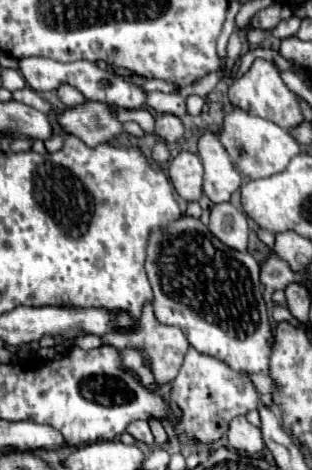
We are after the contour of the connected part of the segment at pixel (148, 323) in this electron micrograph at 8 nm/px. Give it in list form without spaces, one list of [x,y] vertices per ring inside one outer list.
[[[151,303],[145,305],[145,311],[143,311],[143,317],[141,317],[141,331],[139,333],[133,333],[133,335],[121,335],[121,333],[105,333],[101,335],[103,343],[105,345],[111,345],[115,349],[123,349],[123,347],[131,347],[131,349],[143,349],[151,361],[151,371],[157,379],[157,383],[169,383],[175,379],[177,371],[181,369],[181,363],[183,363],[183,357],[189,349],[189,341],[187,337],[183,335],[183,331],[179,327],[167,327],[167,325],[161,325],[155,315],[153,315],[153,306]]]

